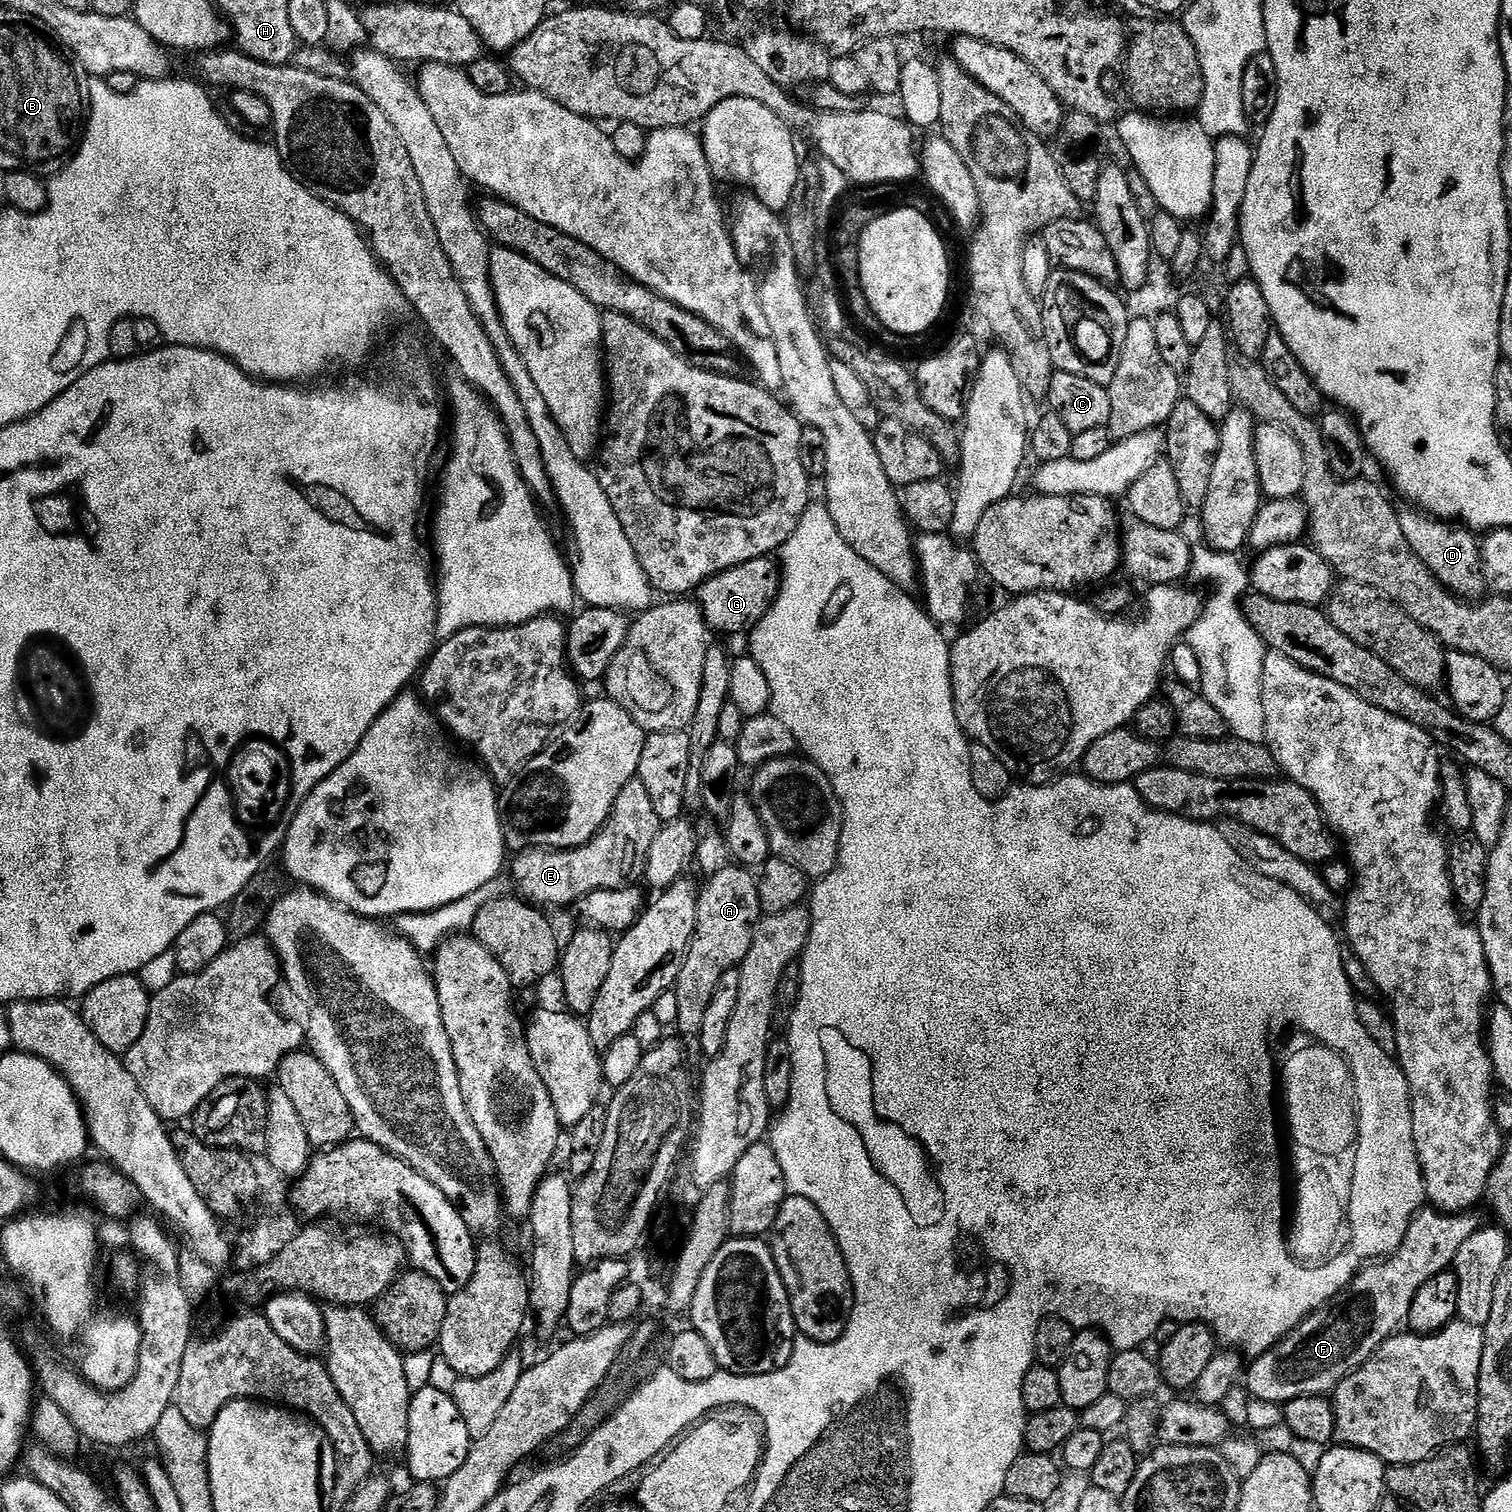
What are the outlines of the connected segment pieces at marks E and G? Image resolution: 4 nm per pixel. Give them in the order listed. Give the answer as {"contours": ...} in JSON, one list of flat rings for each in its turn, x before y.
{"contours":[[[637,778,626,782,626,786,622,786,622,792,618,794,618,798,614,802,614,806,610,810,608,815,608,820,605,821,604,825,600,828,600,831,597,832,596,836,592,840,586,842,582,846,577,848,569,848,567,850,549,850,547,848,529,848,526,852,515,853,510,860,510,872,512,868,512,880,516,883,516,888,521,897,527,903,533,906,545,906,544,904,570,904,570,906,575,905,577,901,583,899,584,896,591,894,594,891,614,891,619,888,627,888,633,883,632,880,636,875,638,877,645,871,645,864,647,862,647,854,650,852,650,846,653,845,655,836,658,834,662,827,662,823,658,814,655,813,654,802,651,801,650,793,646,790,646,786,643,785,643,782]],[[766,556,742,562,729,572,719,572,717,576,709,578,698,589,700,612,709,629,713,633,722,632,725,637,735,632,751,633,778,598,781,579,781,565]]]}

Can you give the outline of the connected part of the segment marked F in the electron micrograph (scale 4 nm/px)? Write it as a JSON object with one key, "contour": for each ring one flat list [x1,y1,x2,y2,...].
{"contour":[[1431,1206,1417,1212,1397,1252,1393,1252,1383,1262,1372,1262,1361,1268,1340,1295,1322,1305,1318,1311,1310,1313,1293,1332,1279,1340,1269,1352,1255,1357,1247,1365,1248,1396,1253,1400,1265,1400,1283,1406,1294,1398,1335,1393,1336,1387,1351,1372,1363,1366,1388,1341,1388,1337,1399,1329,1396,1328,1399,1324,1403,1325,1407,1321,1414,1294,1418,1294,1418,1290,1422,1290,1422,1286,1426,1286,1430,1278,1434,1278,1440,1272,1449,1271,1455,1265,1456,1256,1462,1250,1462,1242,1466,1242,1470,1234,1482,1227,1482,1220,1472,1215,1476,1214,1471,1211,1445,1214]]}

